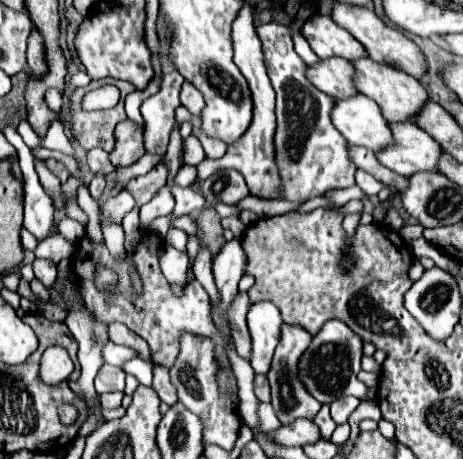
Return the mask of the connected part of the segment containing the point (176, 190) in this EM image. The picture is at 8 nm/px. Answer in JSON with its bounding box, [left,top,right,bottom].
[168,179,206,219]

